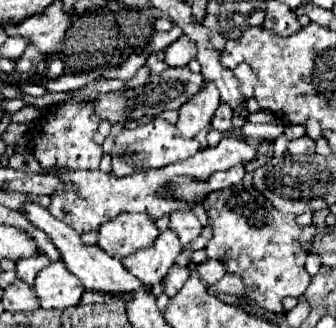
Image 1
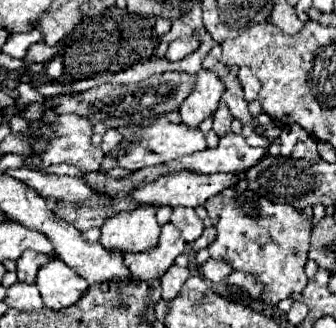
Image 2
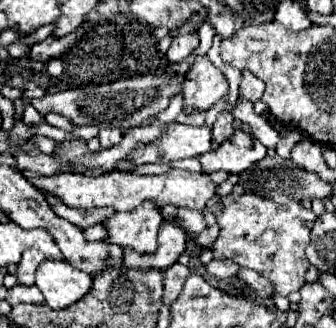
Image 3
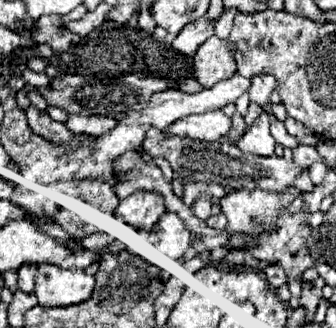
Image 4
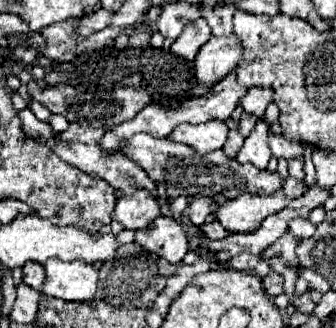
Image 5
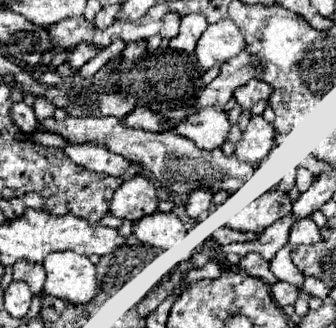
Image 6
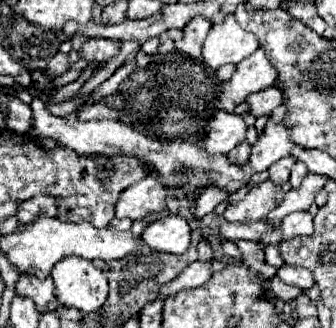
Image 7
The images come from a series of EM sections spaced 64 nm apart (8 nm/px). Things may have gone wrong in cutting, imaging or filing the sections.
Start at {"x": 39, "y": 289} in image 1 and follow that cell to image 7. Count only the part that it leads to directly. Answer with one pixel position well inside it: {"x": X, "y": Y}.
{"x": 78, "y": 283}

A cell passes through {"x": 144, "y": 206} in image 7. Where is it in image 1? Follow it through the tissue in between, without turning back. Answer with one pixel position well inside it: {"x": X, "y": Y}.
{"x": 120, "y": 237}

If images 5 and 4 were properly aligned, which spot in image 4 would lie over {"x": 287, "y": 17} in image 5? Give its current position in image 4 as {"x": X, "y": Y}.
{"x": 291, "y": 10}

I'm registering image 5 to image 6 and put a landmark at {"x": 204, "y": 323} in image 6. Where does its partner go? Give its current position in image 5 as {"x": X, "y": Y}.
{"x": 201, "y": 319}

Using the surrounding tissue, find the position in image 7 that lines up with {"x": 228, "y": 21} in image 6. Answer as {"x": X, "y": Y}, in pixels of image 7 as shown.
{"x": 234, "y": 28}

